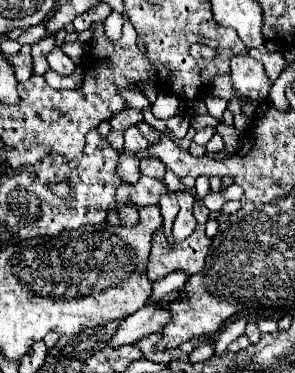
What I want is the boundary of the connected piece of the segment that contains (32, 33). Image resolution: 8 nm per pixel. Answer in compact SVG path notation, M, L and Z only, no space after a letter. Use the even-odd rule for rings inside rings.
M40 22L38 26L24 30L24 32L18 36L18 42L20 42L20 44L34 44L34 42L42 40L44 30L46 30L46 26L44 26L44 24L46 24L46 22Z

